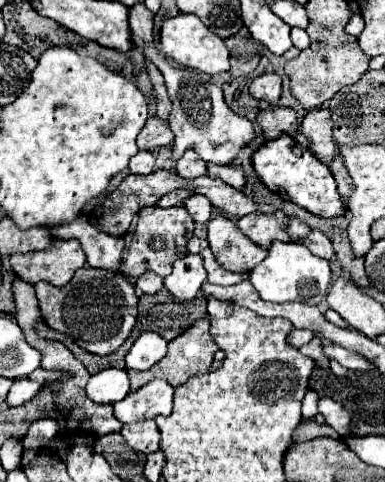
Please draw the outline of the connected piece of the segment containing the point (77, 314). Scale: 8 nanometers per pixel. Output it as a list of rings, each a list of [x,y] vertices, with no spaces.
[[[79,268],[67,286],[51,286],[37,282],[37,300],[45,322],[57,330],[69,334],[83,350],[99,356],[113,354],[129,336],[137,318],[137,294],[135,288],[119,274],[97,268]]]

